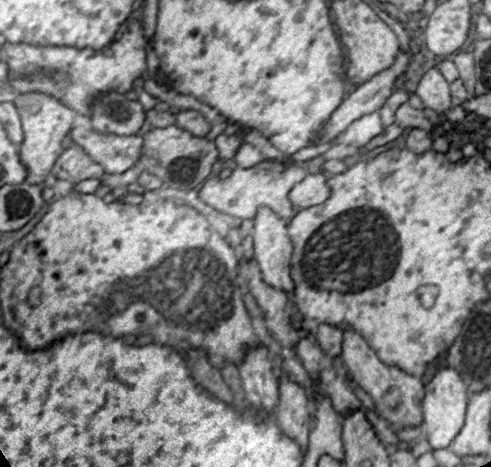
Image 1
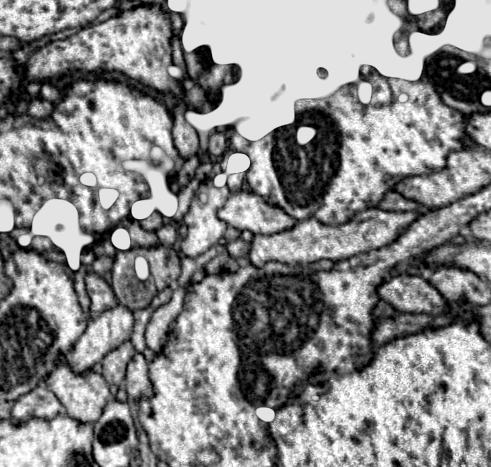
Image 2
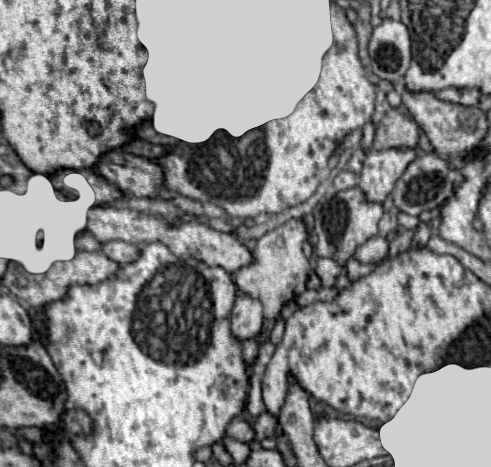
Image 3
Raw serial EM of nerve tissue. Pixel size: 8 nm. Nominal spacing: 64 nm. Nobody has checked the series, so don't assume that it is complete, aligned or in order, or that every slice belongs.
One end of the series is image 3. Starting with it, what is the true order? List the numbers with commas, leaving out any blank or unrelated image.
3, 1, 2

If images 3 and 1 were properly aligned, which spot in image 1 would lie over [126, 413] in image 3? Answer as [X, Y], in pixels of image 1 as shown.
[461, 240]

